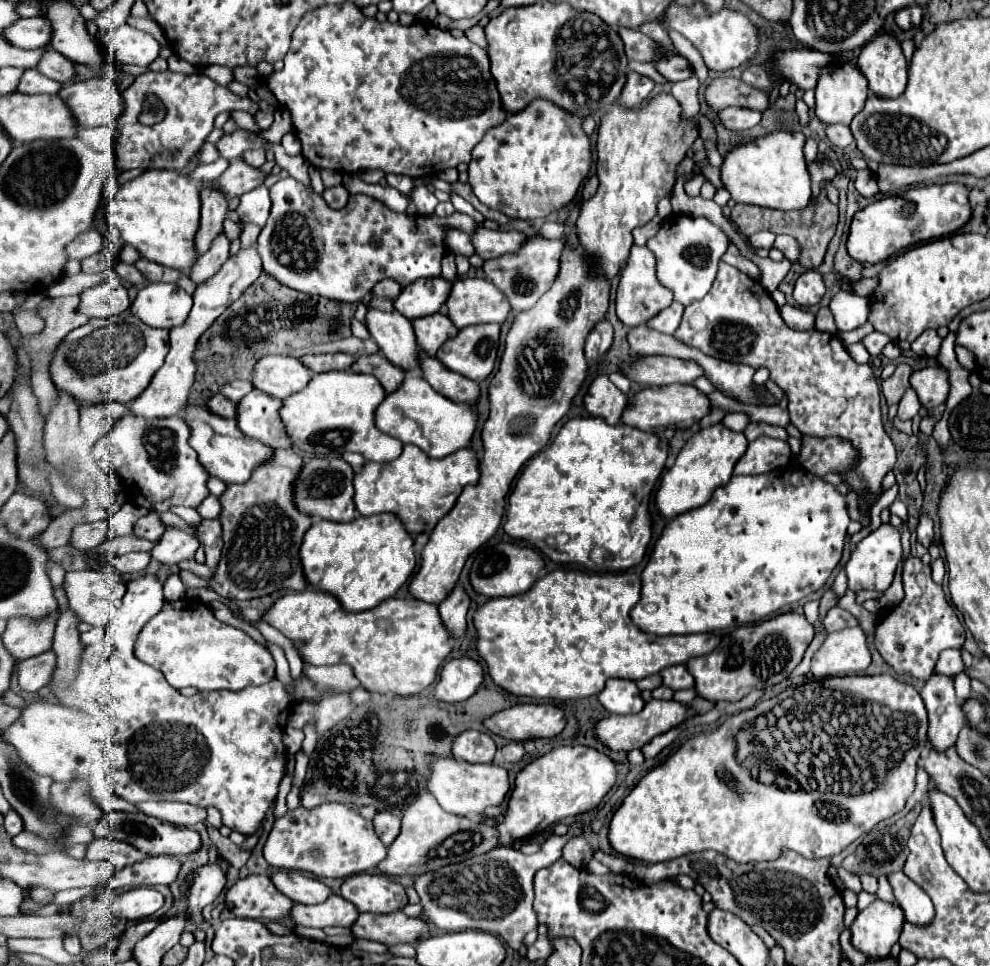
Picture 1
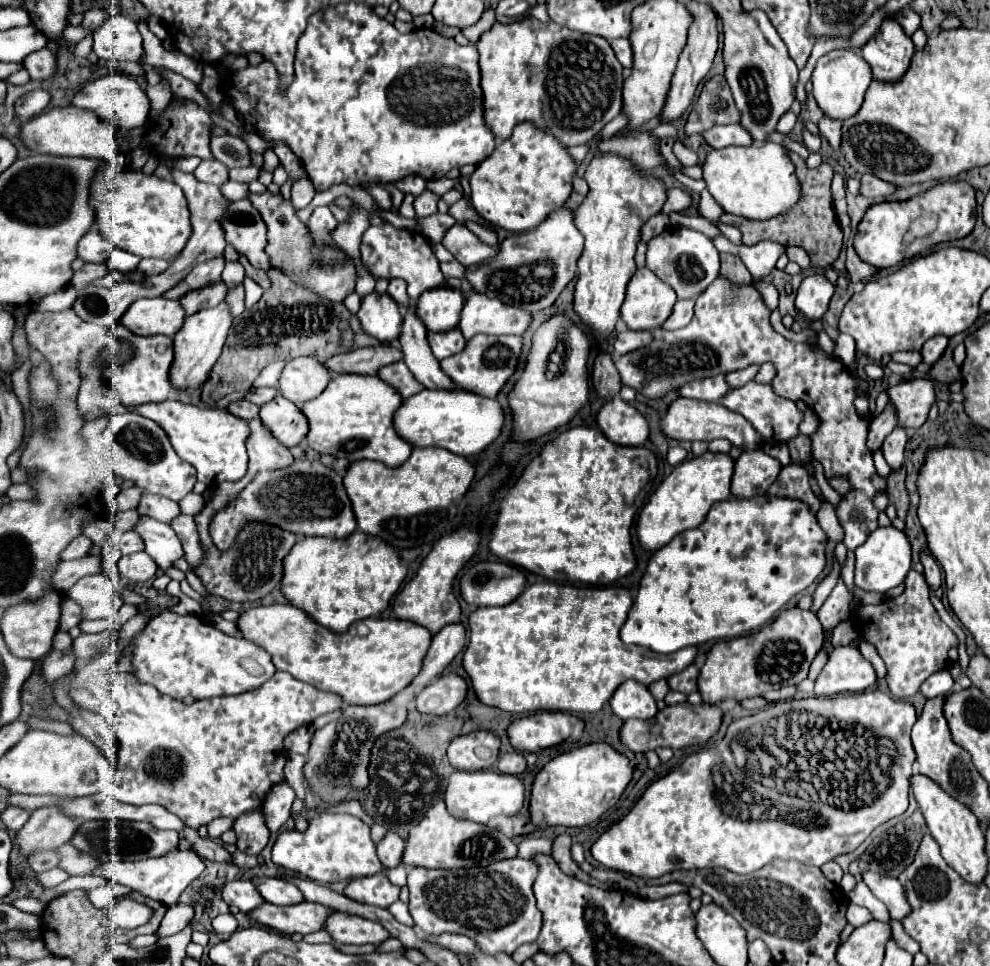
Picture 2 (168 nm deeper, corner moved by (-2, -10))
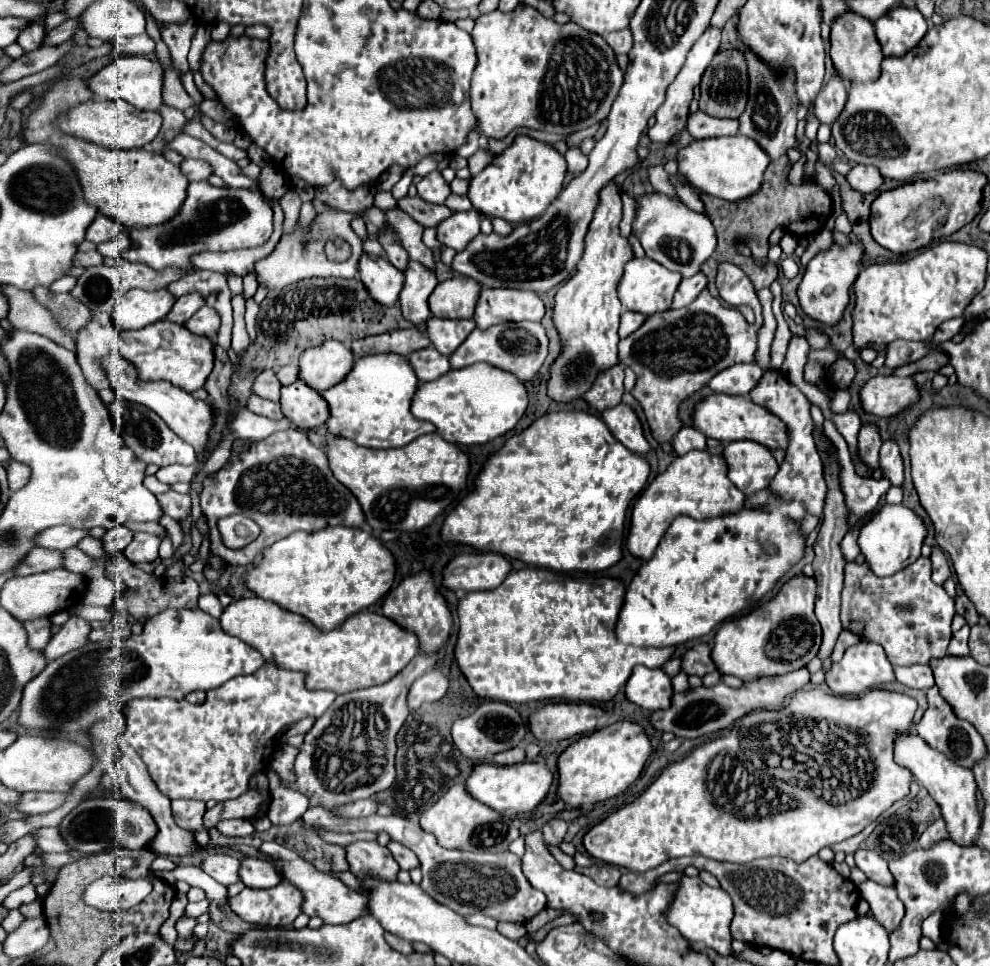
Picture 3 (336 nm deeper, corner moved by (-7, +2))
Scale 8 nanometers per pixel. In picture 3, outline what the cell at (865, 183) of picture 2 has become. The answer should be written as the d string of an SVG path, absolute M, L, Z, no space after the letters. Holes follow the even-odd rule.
M853 166L851 172L847 174L847 180L851 184L851 188L859 190L859 192L873 192L883 184L883 176L879 174L877 168L871 166Z

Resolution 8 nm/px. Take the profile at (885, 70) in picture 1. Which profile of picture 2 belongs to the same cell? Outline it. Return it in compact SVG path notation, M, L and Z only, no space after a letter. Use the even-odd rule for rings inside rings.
M884 20L878 32L864 44L864 60L872 66L874 78L882 82L900 80L914 54L914 42L894 20Z

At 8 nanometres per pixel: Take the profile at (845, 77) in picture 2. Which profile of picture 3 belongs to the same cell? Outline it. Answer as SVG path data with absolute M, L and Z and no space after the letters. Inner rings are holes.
M847 12L833 22L829 54L833 60L835 72L839 72L839 76L843 76L843 80L847 82L869 82L869 80L879 78L879 66L881 66L883 54L875 38L873 24L855 12Z

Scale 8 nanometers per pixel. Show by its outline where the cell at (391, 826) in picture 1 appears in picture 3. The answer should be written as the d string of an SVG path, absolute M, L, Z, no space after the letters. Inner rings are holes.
M391 840L391 842L387 844L387 848L391 850L393 858L395 858L397 864L401 866L401 870L411 870L411 868L417 868L417 866L419 866L419 860L417 860L415 852L411 852L405 844L399 844L399 842Z

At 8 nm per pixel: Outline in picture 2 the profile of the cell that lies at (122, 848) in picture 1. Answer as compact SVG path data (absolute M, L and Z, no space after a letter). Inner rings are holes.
M64 844L56 850L60 854L58 868L66 870L70 876L84 876L90 874L96 866L100 866L100 860L94 860L92 856L86 856L84 852L78 852L76 848L70 848L70 844Z

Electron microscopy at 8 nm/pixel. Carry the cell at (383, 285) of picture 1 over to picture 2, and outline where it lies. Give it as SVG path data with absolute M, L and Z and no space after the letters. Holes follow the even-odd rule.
M392 278L390 286L388 286L388 294L404 308L408 308L408 294L406 294L406 282L402 278Z

